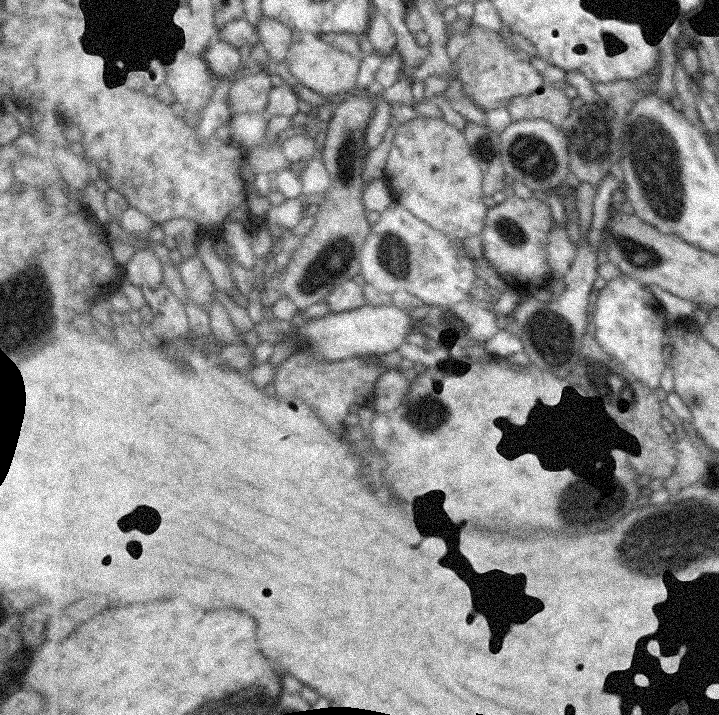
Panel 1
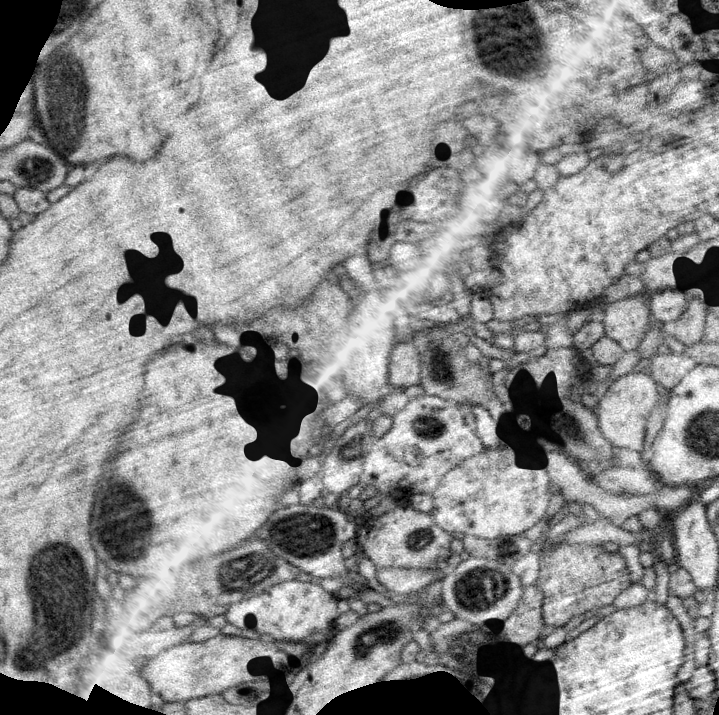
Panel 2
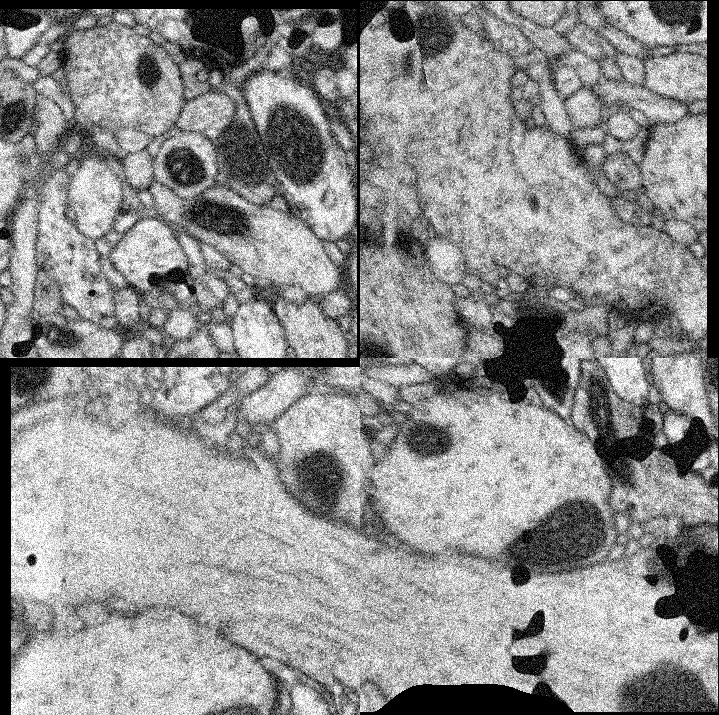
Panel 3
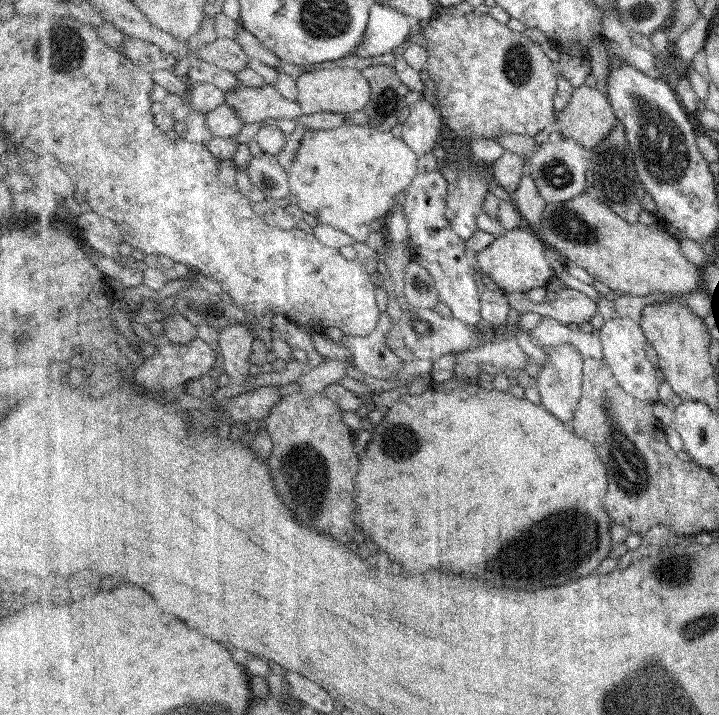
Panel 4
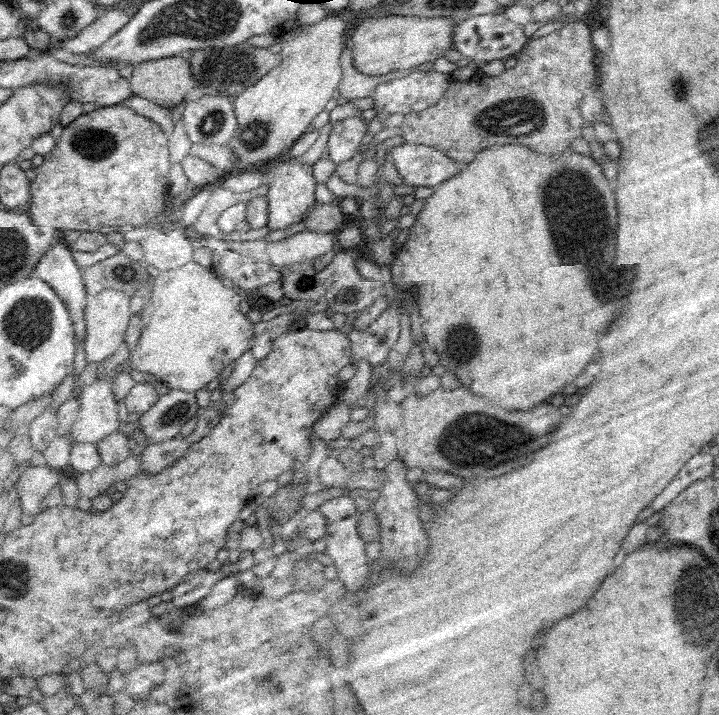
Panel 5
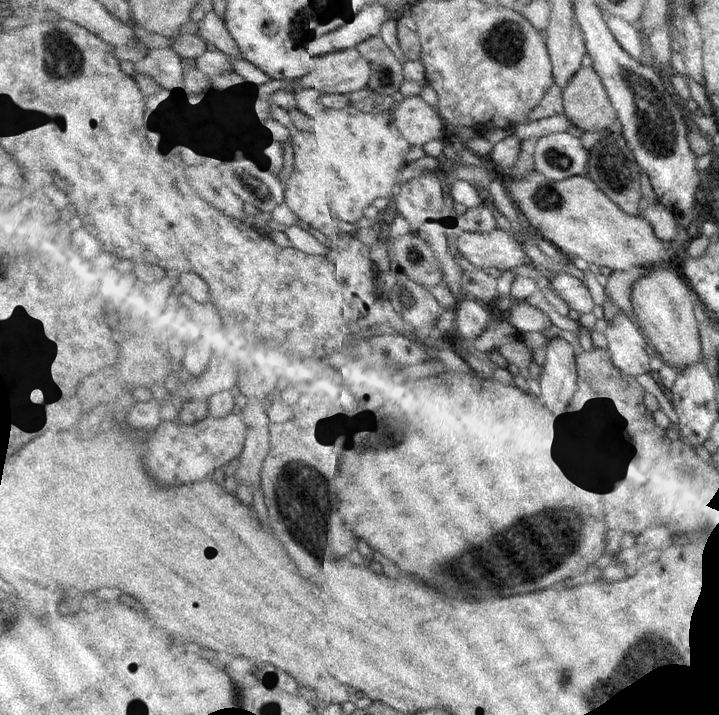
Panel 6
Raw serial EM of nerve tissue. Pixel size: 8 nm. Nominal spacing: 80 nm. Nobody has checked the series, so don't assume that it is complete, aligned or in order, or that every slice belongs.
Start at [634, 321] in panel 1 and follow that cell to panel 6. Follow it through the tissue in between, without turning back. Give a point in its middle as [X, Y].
[627, 344]

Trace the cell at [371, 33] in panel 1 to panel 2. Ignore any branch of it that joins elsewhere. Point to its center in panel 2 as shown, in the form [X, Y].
[616, 481]

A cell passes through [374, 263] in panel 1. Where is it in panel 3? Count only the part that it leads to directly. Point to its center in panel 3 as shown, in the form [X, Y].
[71, 259]

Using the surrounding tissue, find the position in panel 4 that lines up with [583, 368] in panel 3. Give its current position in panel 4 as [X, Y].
[588, 363]

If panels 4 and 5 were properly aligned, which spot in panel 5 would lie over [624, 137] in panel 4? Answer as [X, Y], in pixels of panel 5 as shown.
[187, 53]

